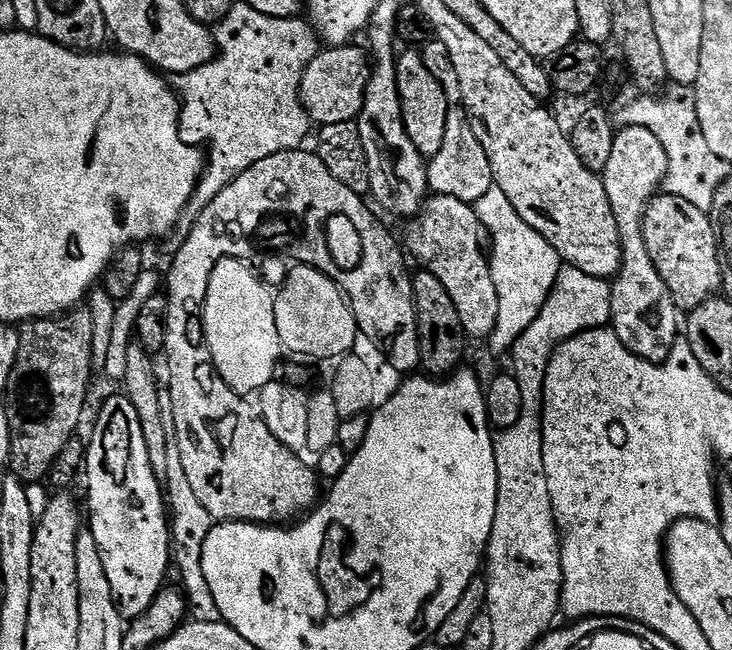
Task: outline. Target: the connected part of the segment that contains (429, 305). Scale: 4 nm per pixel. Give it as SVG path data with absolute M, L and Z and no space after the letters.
M423 270L412 277L412 297L416 307L416 325L420 339L420 368L429 377L447 378L461 367L464 360L464 347L470 344L462 330L462 321L458 319L458 310L447 292L446 286L434 278L434 274Z

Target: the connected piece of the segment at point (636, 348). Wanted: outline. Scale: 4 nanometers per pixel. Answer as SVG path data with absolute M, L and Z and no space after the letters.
M629 124L617 131L610 162L606 162L606 170L602 173L606 198L610 198L610 210L614 210L614 222L618 222L618 238L622 242L622 266L619 274L611 281L610 327L618 334L618 338L622 338L622 346L626 346L626 350L655 364L662 364L666 358L670 358L670 350L674 350L682 332L682 313L676 307L674 294L670 294L670 286L666 286L666 282L662 282L662 274L658 274L658 266L654 266L654 261L650 258L650 250L646 248L644 237L644 215L648 203L661 191L667 173L668 155L662 142L658 142L658 138L650 130L637 124Z

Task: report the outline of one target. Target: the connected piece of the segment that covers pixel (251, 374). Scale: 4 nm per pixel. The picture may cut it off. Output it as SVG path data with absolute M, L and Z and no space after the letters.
M224 257L215 264L204 303L204 339L211 352L217 375L223 383L230 386L238 396L252 396L275 379L276 368L284 349L276 327L275 295L261 277L255 271L253 273L244 262L239 257Z

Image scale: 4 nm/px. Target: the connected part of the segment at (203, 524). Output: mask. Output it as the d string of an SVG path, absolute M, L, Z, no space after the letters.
M176 458L169 459L168 462L166 508L170 513L170 552L174 557L175 571L176 568L180 571L180 580L184 583L182 592L188 598L191 619L198 622L221 622L218 602L214 602L214 594L210 594L210 585L206 583L206 574L202 574L202 546L214 521L210 510L198 502L198 497L186 478L186 470L182 470L180 461Z

